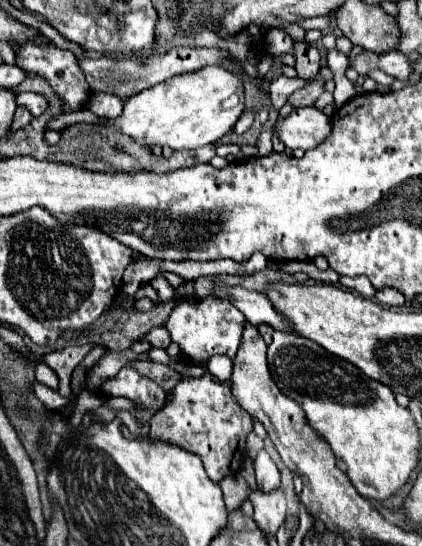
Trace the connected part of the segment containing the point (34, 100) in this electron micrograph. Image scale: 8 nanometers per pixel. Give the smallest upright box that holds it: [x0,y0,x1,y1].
[16,93,48,117]

